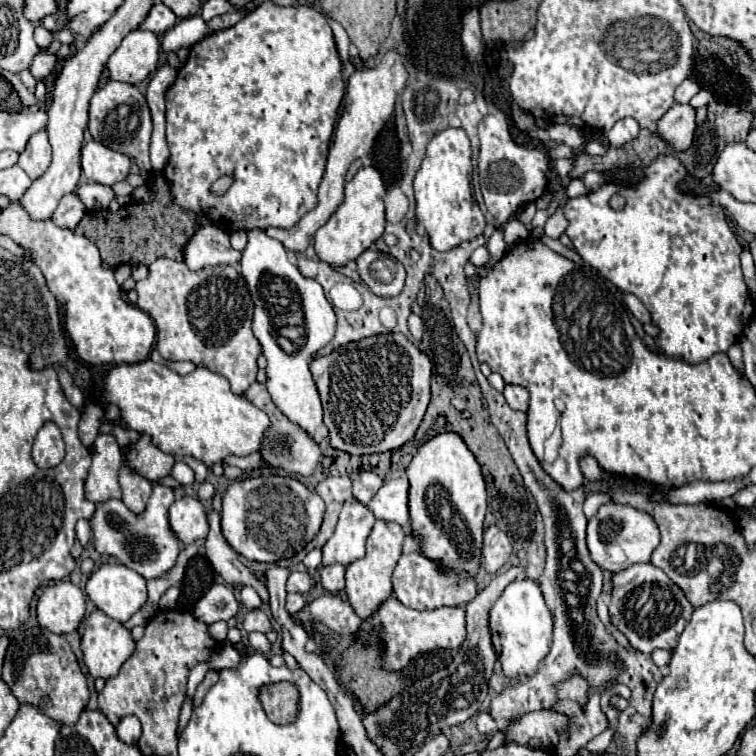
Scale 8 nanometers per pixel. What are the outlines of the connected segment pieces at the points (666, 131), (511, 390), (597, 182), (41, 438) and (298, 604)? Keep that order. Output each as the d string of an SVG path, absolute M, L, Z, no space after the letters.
M674 103L668 113L658 121L656 129L676 151L686 151L694 141L696 111L692 105Z
M506 385L504 389L504 399L506 403L514 409L514 411L528 411L528 391L524 387L514 387L514 385Z
M588 171L586 175L584 175L584 185L586 185L586 189L588 191L596 191L600 185L604 185L606 183L606 179L604 179L604 175L602 173L598 173L598 171Z
M48 421L42 425L42 429L34 439L32 457L40 469L54 467L64 459L64 439L56 423Z
M288 593L288 597L286 597L288 613L298 613L304 605L306 605L306 597L302 593Z

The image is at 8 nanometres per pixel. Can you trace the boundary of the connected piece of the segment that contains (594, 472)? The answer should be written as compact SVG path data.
M584 455L584 457L580 459L580 469L582 469L582 473L584 473L584 477L586 477L588 481L598 481L600 475L602 475L602 469L600 469L598 461L596 461L592 455Z

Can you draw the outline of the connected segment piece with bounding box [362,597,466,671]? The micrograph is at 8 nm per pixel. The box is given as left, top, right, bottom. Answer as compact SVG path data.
M390 597L372 617L374 623L364 623L362 633L376 635L374 625L382 631L384 637L384 667L398 671L408 665L412 657L432 649L458 649L466 639L466 611L462 607L440 607L438 611L414 611Z

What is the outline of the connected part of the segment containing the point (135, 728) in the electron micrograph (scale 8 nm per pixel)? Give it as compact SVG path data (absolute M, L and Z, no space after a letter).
M128 715L116 725L116 733L118 733L118 739L122 743L138 745L138 739L142 735L142 725L140 725L140 721L134 715Z

